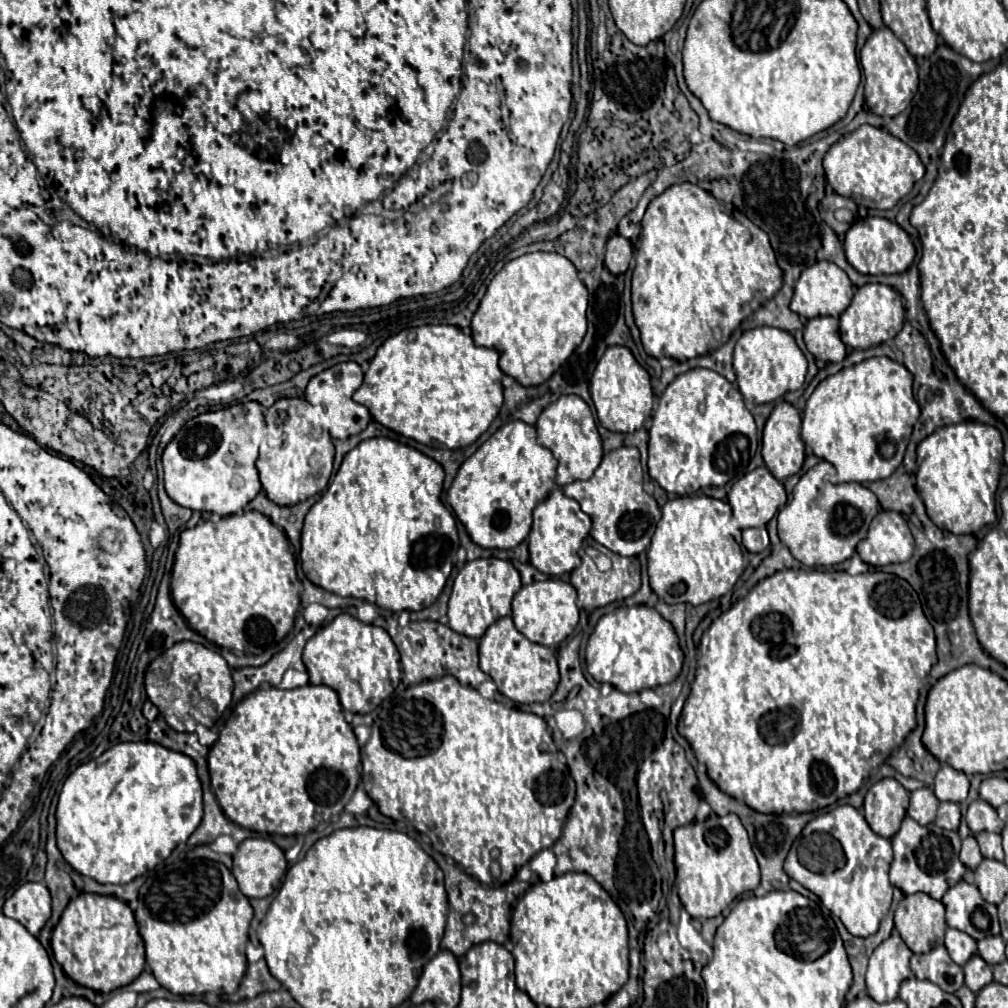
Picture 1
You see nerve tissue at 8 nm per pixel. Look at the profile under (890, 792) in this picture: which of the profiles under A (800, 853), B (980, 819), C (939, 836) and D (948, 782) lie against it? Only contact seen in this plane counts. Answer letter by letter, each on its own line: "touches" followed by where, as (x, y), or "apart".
A: touches (871, 828)
B: apart
C: touches (899, 827)
D: apart

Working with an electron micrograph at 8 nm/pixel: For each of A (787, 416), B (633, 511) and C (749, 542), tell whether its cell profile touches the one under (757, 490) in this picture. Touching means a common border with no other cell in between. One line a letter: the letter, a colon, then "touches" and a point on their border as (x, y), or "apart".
A: touches (772, 474)
B: apart
C: touches (754, 527)

